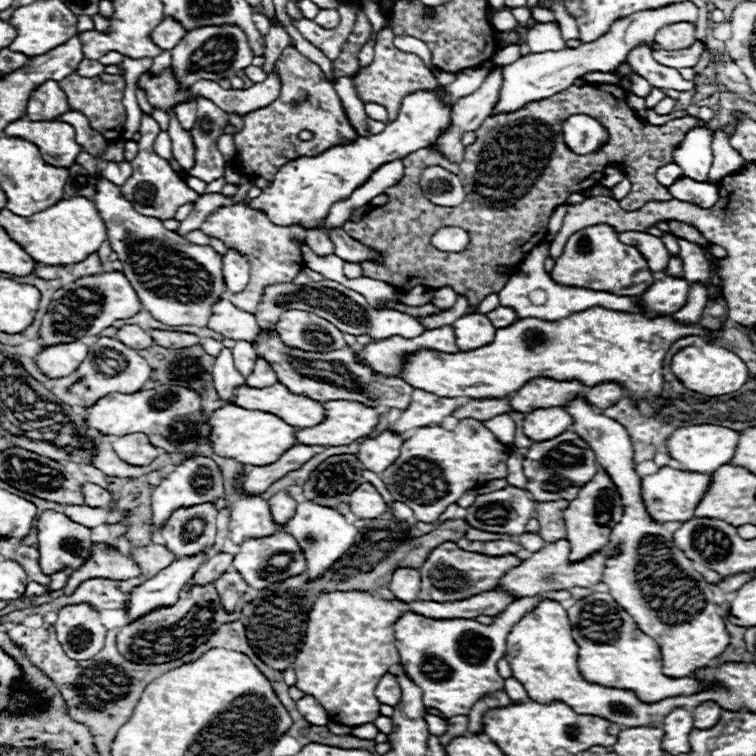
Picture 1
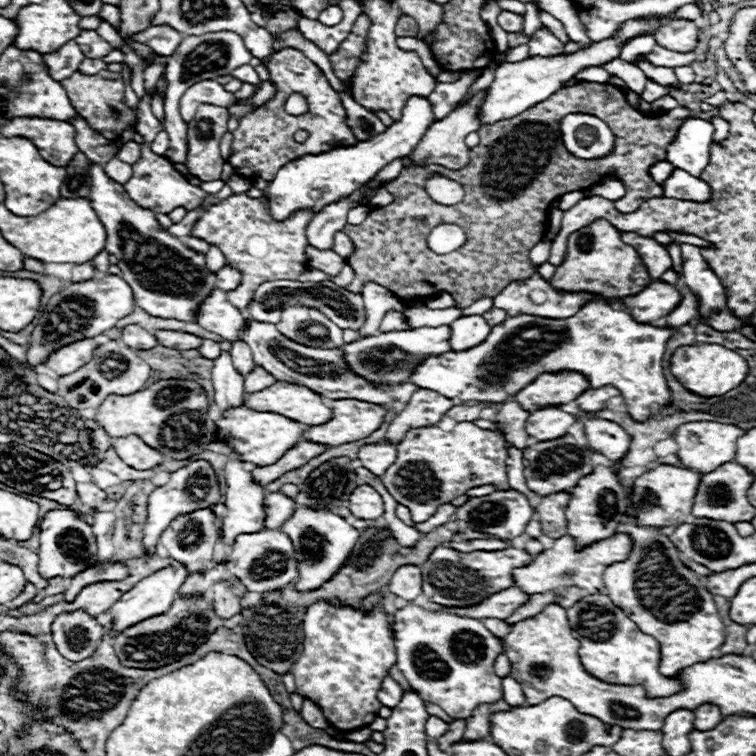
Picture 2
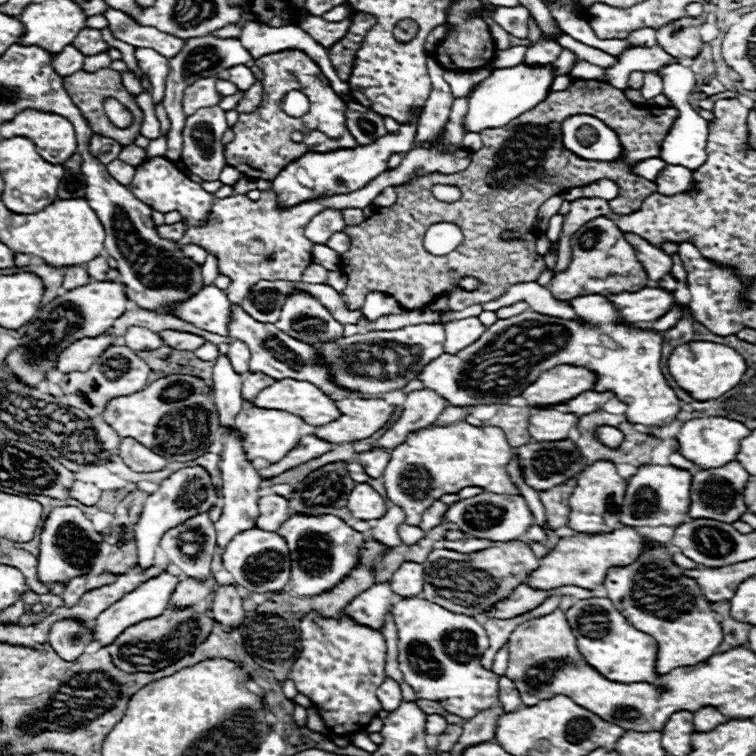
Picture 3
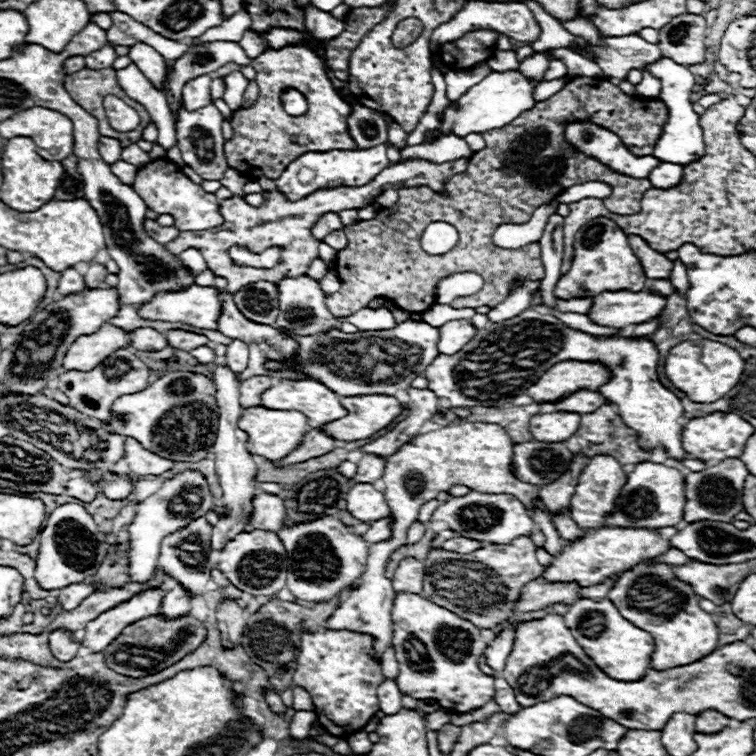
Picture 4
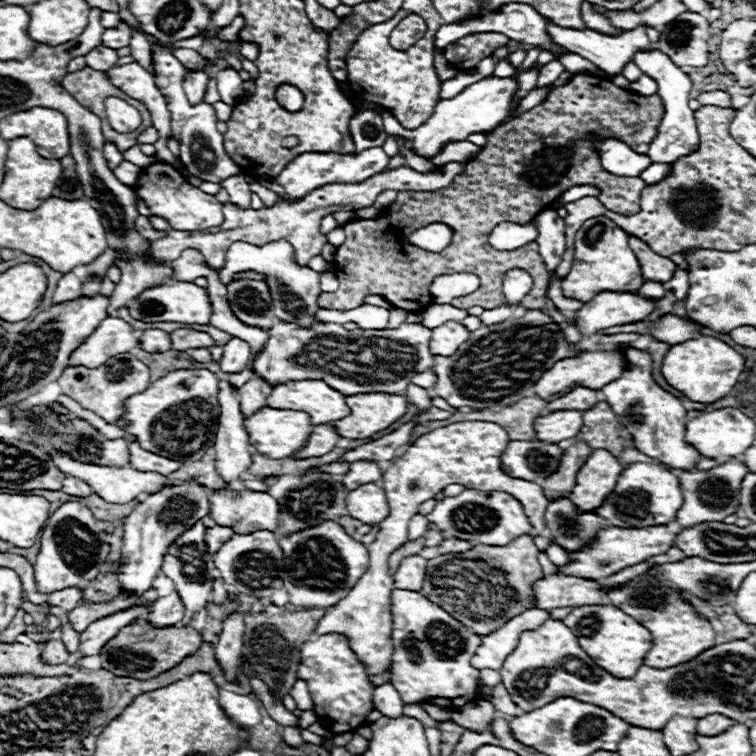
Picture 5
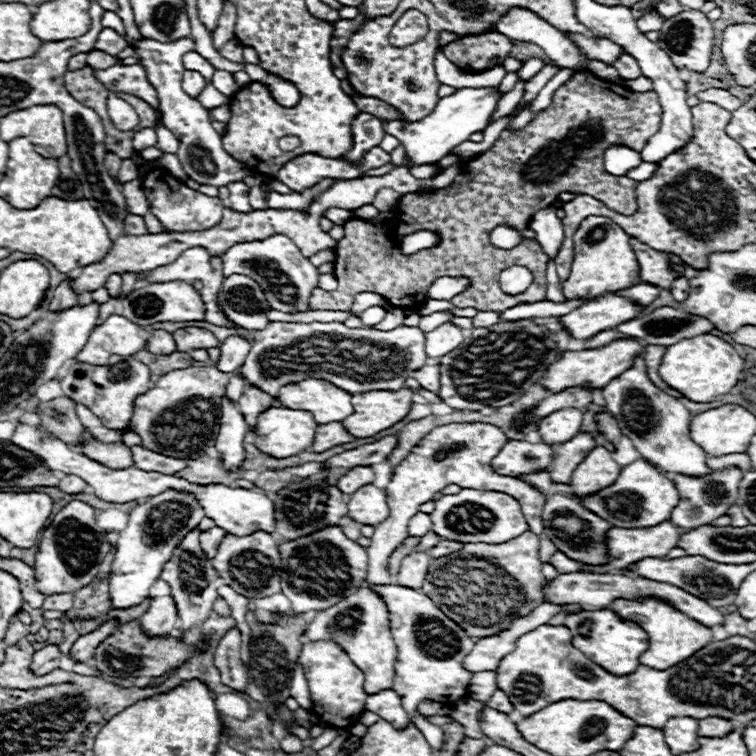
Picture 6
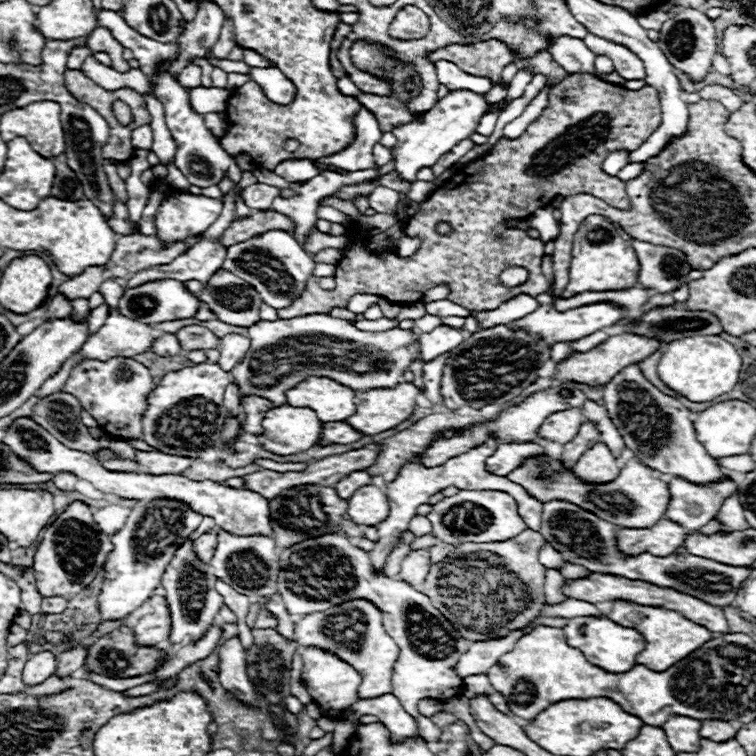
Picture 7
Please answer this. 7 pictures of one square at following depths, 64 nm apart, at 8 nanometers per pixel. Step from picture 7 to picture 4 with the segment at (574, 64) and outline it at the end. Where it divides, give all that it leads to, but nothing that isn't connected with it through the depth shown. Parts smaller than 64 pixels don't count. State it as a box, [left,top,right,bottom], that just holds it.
[430,2,538,52]

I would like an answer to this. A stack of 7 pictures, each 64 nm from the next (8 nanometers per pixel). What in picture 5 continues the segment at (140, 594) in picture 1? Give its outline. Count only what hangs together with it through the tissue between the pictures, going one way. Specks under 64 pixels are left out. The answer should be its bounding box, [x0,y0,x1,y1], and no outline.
[80,604,152,656]

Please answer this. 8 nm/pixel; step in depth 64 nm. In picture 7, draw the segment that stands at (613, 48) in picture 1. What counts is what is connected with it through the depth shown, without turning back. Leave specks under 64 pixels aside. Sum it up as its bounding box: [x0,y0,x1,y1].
[392,90,488,180]

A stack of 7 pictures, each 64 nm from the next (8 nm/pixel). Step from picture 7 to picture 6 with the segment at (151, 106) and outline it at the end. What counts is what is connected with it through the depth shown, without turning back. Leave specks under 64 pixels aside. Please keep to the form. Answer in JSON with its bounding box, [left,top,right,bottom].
[156,126,178,154]

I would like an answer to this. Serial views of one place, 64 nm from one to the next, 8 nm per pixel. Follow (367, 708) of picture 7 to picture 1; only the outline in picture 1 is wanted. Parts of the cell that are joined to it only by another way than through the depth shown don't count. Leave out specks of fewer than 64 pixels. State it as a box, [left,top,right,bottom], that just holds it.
[376,672,402,706]

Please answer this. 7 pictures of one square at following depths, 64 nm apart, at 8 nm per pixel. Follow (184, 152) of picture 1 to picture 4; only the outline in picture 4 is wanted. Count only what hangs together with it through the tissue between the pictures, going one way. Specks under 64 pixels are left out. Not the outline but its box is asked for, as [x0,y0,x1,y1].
[166,42,250,120]

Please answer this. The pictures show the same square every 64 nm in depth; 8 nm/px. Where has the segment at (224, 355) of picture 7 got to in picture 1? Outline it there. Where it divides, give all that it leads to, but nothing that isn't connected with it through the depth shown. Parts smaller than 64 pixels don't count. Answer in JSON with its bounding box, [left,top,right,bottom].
[232,340,256,376]

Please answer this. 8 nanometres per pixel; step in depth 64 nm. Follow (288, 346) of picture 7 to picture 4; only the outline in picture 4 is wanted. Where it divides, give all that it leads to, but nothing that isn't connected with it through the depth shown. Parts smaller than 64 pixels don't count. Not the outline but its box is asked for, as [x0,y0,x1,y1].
[292,320,440,396]

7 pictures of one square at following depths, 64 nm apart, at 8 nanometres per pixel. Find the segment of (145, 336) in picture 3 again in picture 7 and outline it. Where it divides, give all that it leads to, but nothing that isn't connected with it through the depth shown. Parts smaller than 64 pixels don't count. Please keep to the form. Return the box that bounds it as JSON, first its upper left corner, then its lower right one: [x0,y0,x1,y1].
[150,334,182,356]

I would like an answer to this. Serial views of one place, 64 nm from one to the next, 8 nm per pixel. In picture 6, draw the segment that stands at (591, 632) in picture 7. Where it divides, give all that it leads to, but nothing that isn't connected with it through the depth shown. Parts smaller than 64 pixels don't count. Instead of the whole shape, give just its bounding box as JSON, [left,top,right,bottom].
[564,610,648,676]

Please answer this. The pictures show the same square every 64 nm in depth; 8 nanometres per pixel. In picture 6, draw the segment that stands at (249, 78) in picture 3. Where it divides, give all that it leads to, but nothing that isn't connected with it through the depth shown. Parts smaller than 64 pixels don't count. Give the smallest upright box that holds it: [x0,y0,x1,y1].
[212,70,242,98]

